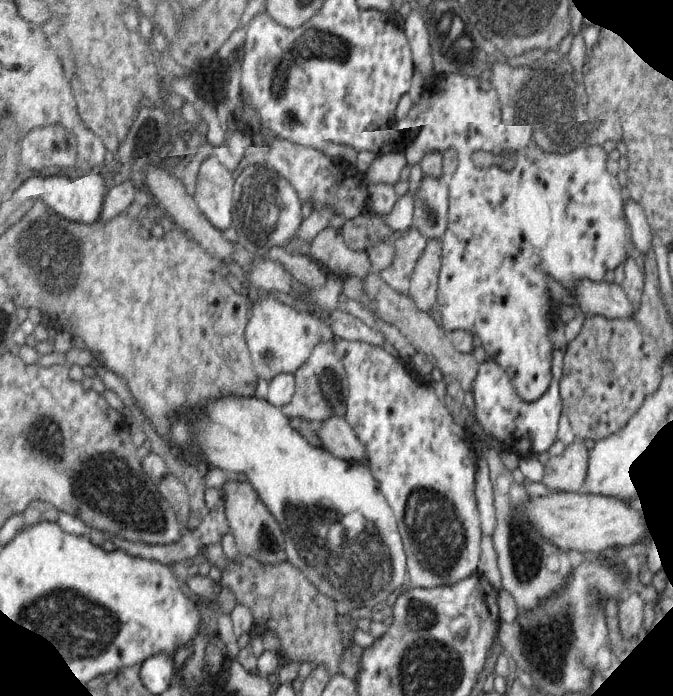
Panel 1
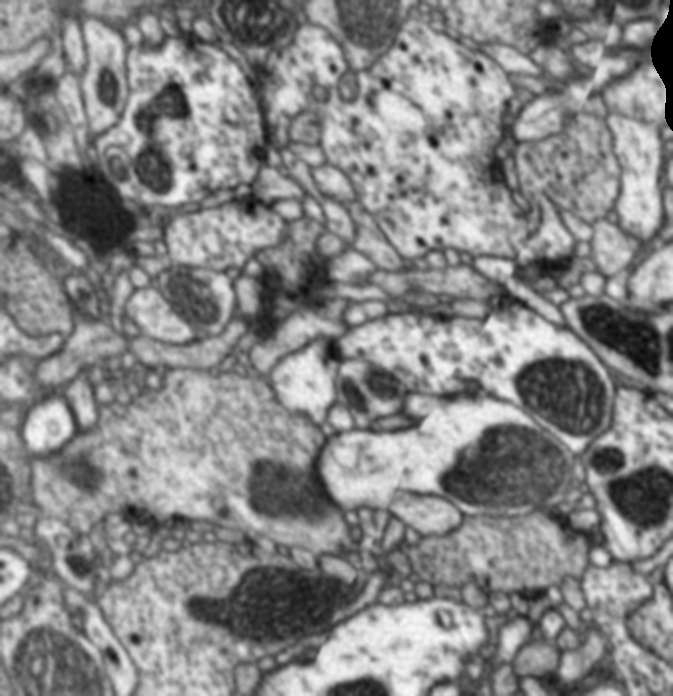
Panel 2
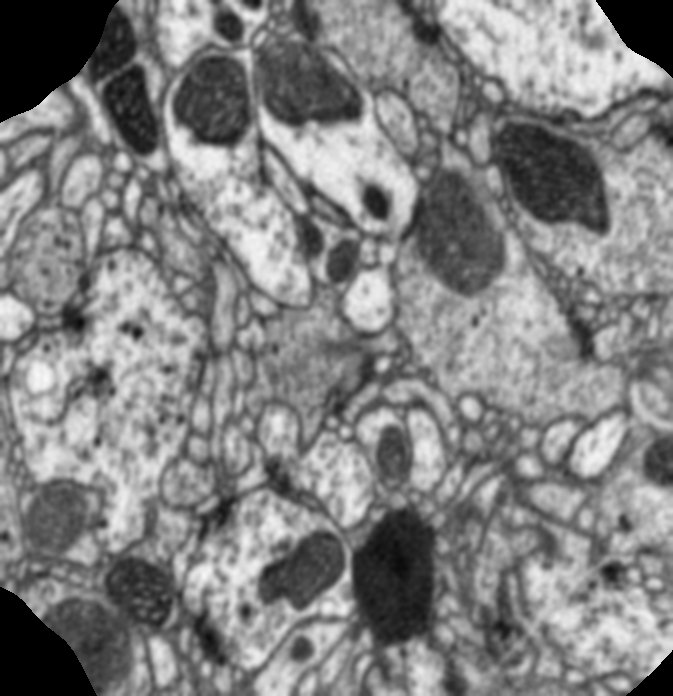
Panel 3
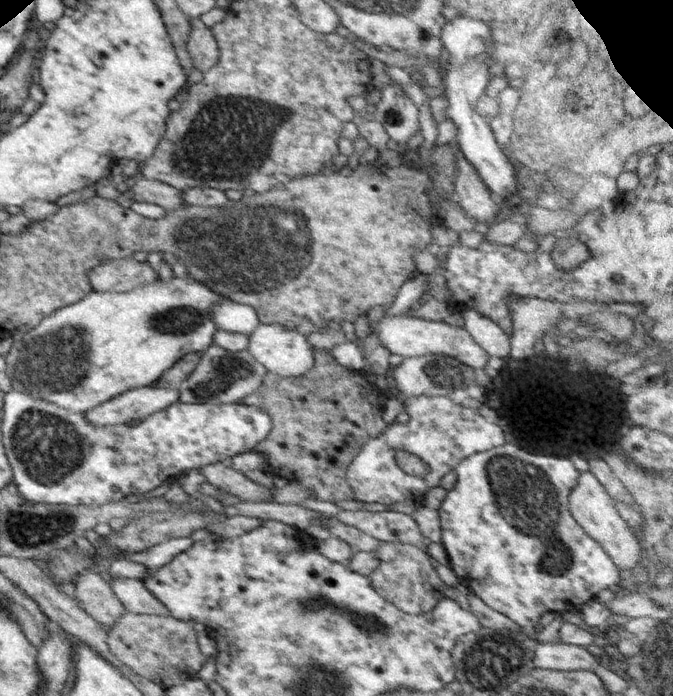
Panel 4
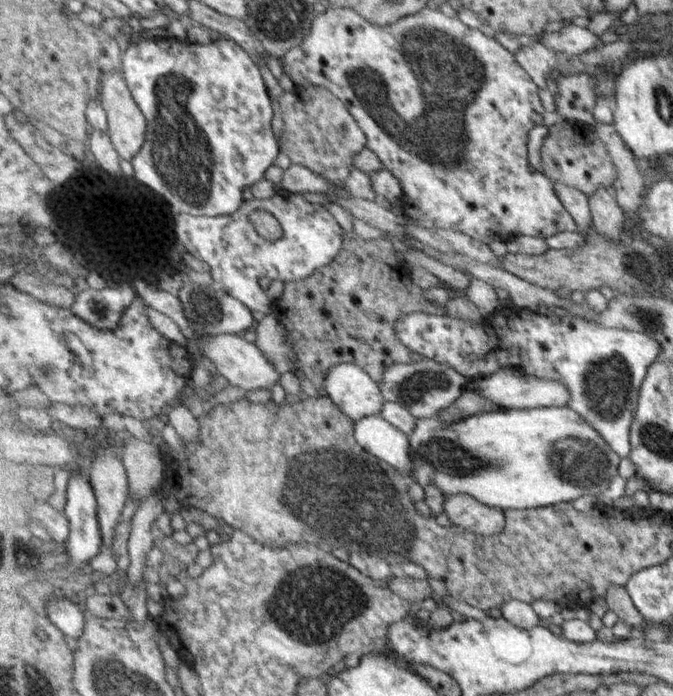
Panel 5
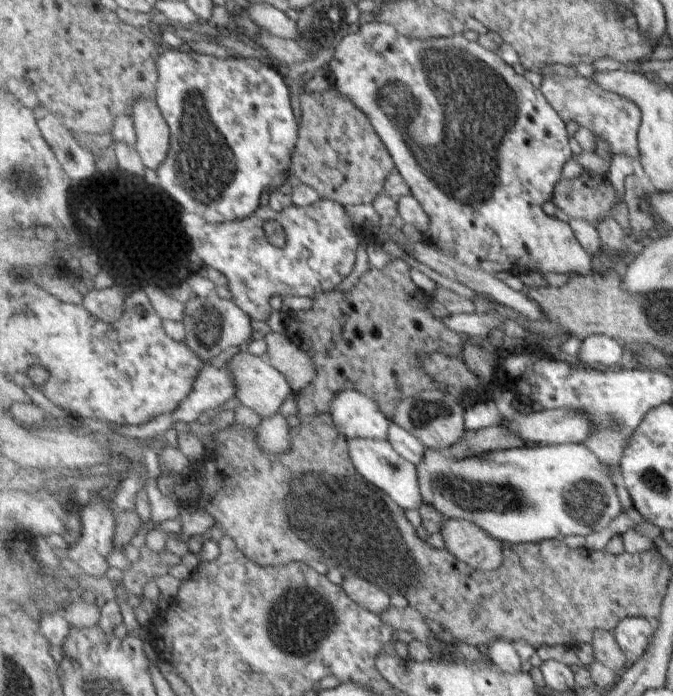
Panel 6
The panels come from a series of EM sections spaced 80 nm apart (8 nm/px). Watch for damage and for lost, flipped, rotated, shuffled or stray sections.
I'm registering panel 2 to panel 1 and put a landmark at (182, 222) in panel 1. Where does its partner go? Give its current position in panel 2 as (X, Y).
(153, 360)

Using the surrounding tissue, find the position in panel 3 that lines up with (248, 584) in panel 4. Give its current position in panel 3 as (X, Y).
(136, 331)

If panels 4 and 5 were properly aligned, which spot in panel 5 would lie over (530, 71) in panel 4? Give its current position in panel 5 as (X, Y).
(12, 548)

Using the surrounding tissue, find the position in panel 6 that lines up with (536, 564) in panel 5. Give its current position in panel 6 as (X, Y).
(523, 601)

